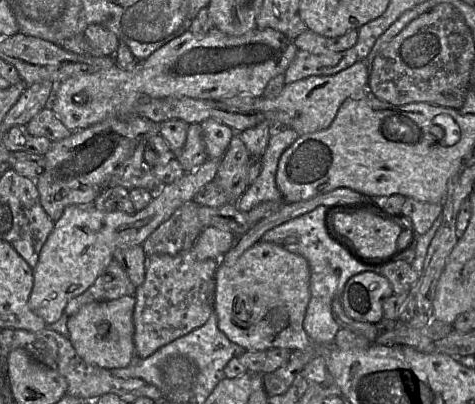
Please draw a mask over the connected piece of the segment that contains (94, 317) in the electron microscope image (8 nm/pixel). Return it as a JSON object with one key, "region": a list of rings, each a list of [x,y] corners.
{"region":[[[134,295],[115,300],[92,302],[82,306],[79,311],[68,317],[68,339],[77,354],[90,364],[108,370],[124,368],[133,363],[136,357],[134,345],[133,312]]]}

